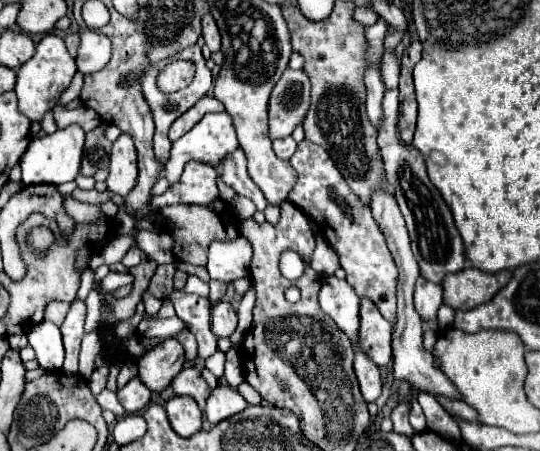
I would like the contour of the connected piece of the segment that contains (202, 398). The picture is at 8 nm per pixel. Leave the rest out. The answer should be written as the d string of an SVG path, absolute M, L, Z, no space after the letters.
M194 366L184 368L184 370L170 382L170 388L174 390L174 394L192 396L202 410L204 410L206 398L210 396L210 386L208 386L206 380L202 378L200 370L194 368Z

